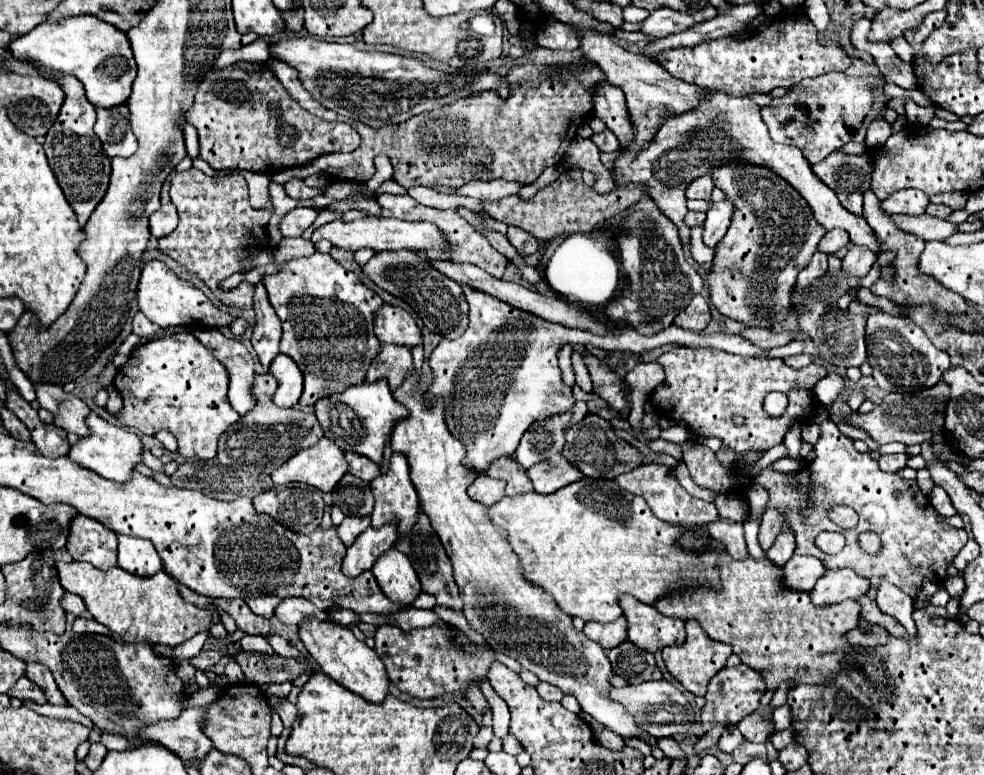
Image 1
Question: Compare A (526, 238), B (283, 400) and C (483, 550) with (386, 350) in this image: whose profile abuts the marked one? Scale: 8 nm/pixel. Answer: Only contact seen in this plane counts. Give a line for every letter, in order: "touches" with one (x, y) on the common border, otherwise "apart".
A: apart
B: apart
C: touches (403, 378)

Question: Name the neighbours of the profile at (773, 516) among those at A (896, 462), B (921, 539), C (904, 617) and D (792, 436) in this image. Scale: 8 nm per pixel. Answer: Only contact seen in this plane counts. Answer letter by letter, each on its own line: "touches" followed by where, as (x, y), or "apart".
A: apart
B: touches (782, 511)
C: apart
D: apart

